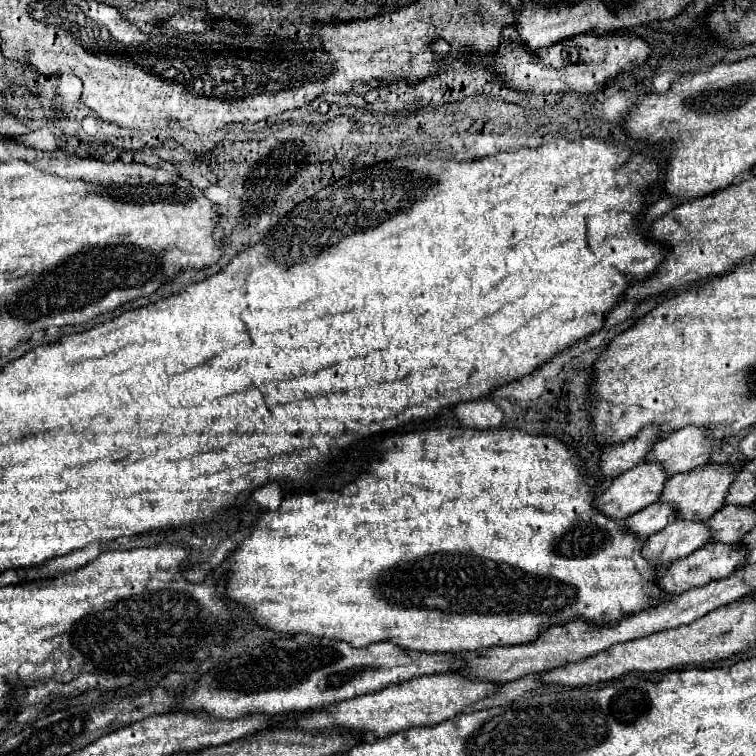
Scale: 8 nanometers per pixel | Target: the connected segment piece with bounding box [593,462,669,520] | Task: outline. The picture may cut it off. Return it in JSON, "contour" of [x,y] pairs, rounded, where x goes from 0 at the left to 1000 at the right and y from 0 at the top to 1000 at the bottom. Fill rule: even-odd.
{"contour":[[[848,611],[824,630],[816,630],[803,648],[798,646],[787,656],[784,667],[800,683],[811,688],[827,688],[869,664],[882,632],[885,630],[877,624],[874,614]]]}

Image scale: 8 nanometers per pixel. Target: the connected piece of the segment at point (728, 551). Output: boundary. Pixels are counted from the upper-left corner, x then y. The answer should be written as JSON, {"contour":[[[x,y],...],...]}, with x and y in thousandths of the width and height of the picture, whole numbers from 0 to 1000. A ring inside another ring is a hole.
{"contour":[[[938,717],[930,725],[911,733],[909,738],[901,738],[901,741],[893,741],[890,746],[885,746],[885,751],[869,765],[869,772],[872,772],[872,778],[877,783],[882,783],[888,788],[896,788],[896,786],[901,786],[906,780],[933,775],[940,767],[954,767],[954,765],[967,762],[972,749],[978,743],[983,743],[988,733],[991,733],[991,728],[978,728],[978,725],[967,722],[967,720],[943,720],[943,717]]]}

